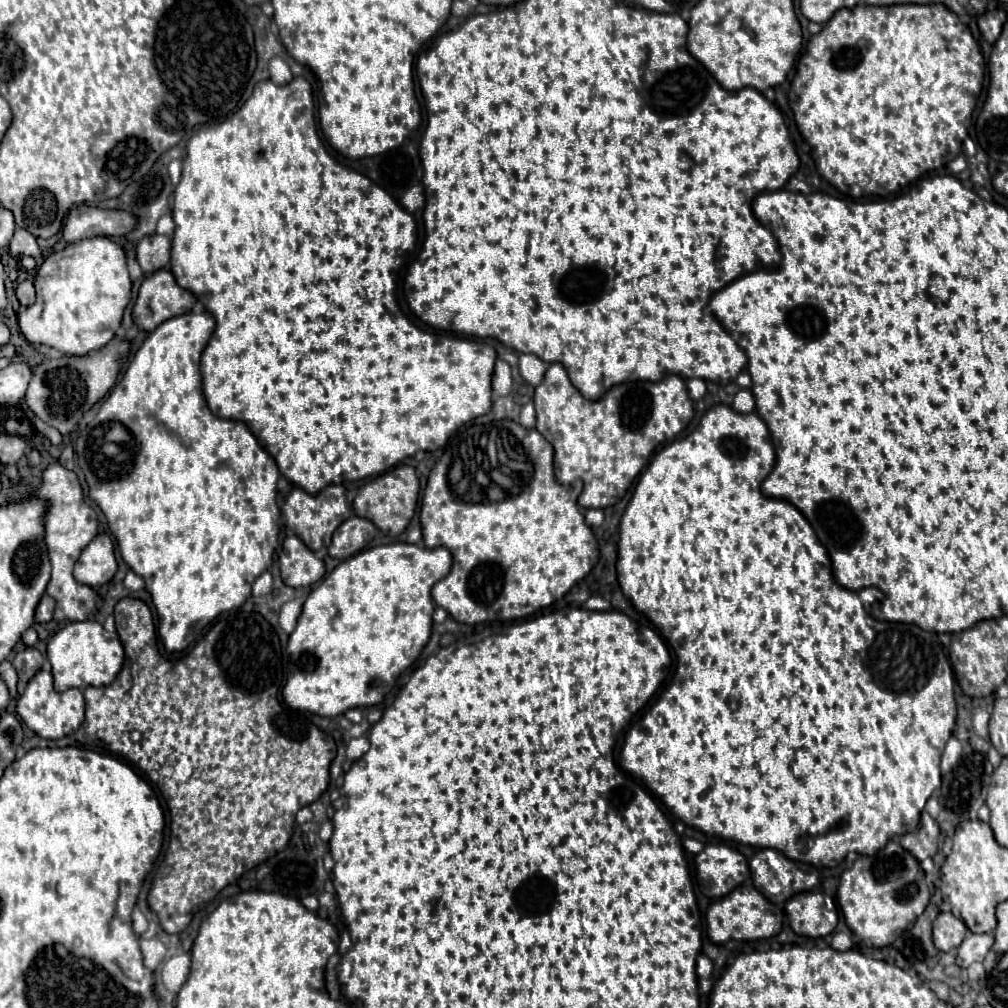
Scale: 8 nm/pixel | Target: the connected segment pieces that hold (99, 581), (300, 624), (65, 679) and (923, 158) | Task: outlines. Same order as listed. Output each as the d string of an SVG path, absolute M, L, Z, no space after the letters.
M99 534L93 542L81 552L75 564L75 580L85 586L103 586L117 572L115 548L107 534Z
M397 542L397 544L385 544L385 546L375 546L369 550L363 550L351 558L347 558L345 562L341 562L327 578L323 578L317 588L311 590L311 594L307 596L305 604L303 604L303 612L297 620L297 628L293 630L293 634L289 636L287 642L287 652L293 658L295 664L295 672L287 678L285 686L283 686L283 700L295 708L295 710L307 710L319 716L339 716L345 714L351 708L363 708L363 706L375 706L383 700L383 696L391 690L391 686L395 684L395 680L399 678L403 670L408 669L419 658L422 650L431 636L431 614L435 610L435 604L431 600L431 588L437 580L445 578L451 570L451 552L447 548L419 548L415 544L405 544L405 542Z
M83 620L69 622L65 628L55 632L47 644L47 658L53 666L55 690L65 692L69 688L85 690L87 686L111 684L123 666L125 652L117 632L107 632L97 620Z
M859 2L855 8L843 8L843 10L835 12L835 16L823 26L823 30L809 38L805 52L797 60L795 78L793 78L791 88L789 88L789 106L795 114L795 122L797 122L797 128L799 128L801 136L811 146L811 156L815 160L817 172L829 184L833 184L839 192L843 192L845 196L851 196L855 200L869 198L869 196L885 198L885 196L901 192L903 188L907 188L917 178L945 166L947 162L951 162L959 156L961 144L967 138L967 128L971 124L971 114L973 114L977 98L981 94L983 76L985 76L985 62L983 62L983 56L979 52L977 42L973 40L969 28L943 4L867 6L867 4Z

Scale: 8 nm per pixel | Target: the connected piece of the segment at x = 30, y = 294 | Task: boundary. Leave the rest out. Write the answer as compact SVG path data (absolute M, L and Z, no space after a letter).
M31 280L19 282L15 294L17 294L17 300L21 302L21 306L25 306L25 308L31 306L35 302L35 286L33 286L33 282Z

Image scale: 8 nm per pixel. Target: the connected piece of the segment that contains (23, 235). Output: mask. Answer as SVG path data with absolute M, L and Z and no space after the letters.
M17 228L15 236L11 240L11 256L19 258L19 256L33 256L33 258L41 258L41 250L35 242L35 236L31 236L27 230Z

